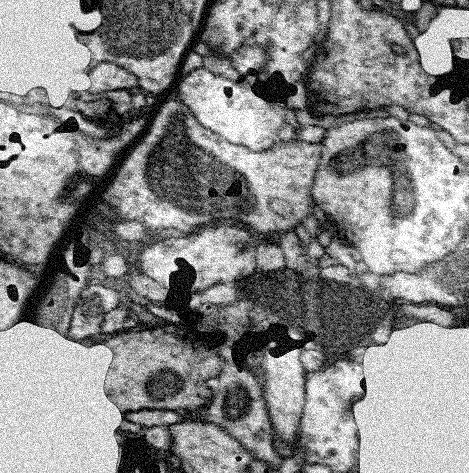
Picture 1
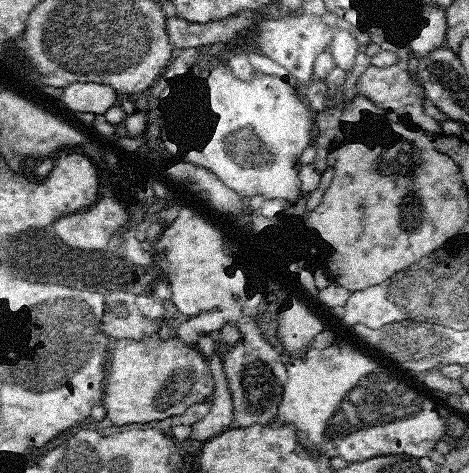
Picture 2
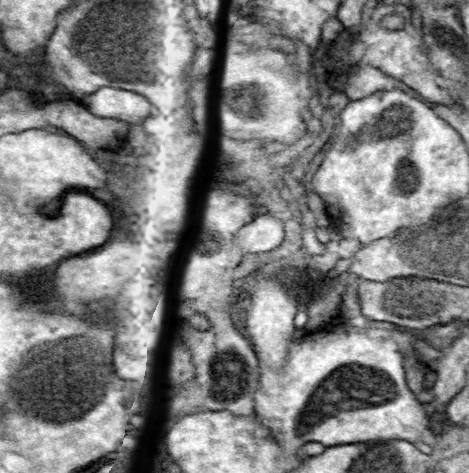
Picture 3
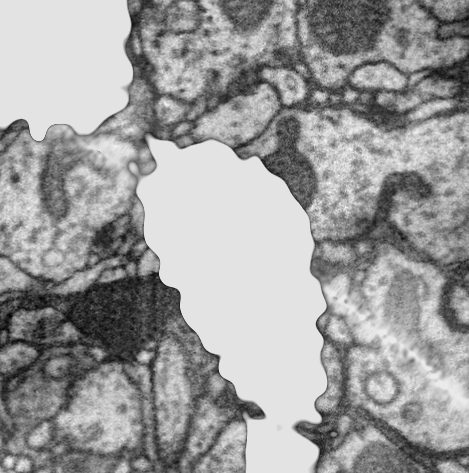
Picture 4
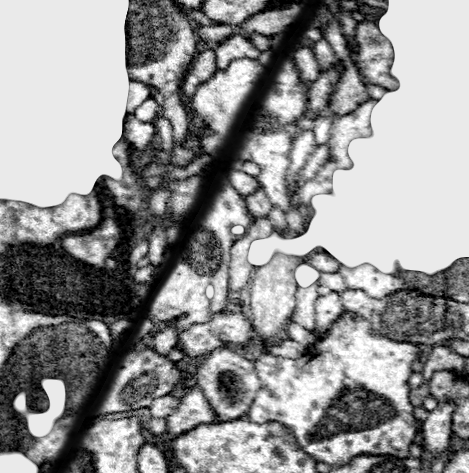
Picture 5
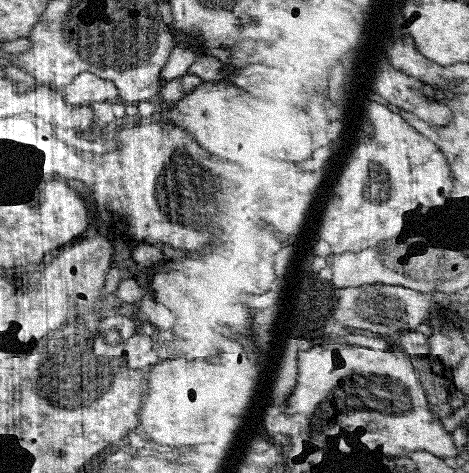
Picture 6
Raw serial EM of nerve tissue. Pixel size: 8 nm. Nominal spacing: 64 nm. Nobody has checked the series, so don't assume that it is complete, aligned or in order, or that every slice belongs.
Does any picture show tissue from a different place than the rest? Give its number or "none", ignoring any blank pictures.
none

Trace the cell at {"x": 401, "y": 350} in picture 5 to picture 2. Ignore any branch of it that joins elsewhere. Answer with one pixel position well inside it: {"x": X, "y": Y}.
{"x": 368, "y": 395}

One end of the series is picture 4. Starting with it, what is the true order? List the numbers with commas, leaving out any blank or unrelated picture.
4, 1, 6, 3, 2, 5

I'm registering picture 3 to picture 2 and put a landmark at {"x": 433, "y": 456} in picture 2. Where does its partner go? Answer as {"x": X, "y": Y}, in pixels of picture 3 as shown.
{"x": 412, "y": 440}

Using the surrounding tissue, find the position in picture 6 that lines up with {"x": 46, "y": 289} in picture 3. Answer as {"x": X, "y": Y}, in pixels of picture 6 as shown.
{"x": 34, "y": 281}

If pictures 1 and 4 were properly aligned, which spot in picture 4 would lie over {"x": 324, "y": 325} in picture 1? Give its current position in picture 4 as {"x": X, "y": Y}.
{"x": 129, "y": 325}

